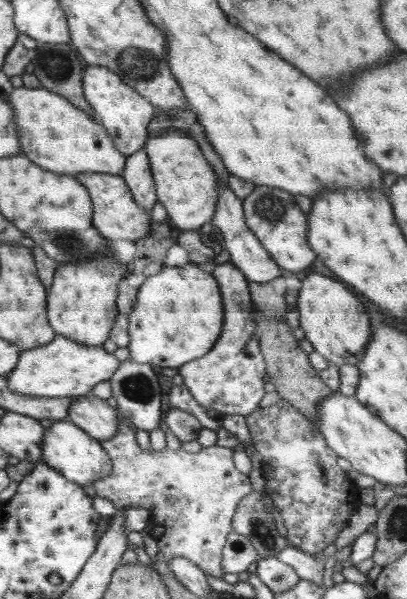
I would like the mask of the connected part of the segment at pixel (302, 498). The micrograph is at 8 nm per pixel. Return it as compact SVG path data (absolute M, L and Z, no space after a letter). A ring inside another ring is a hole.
M281 399L270 407L256 409L246 421L253 445L262 457L265 494L278 509L288 532L284 539L304 553L320 556L361 505L358 487L338 466L338 455L324 441L317 425L287 401Z

